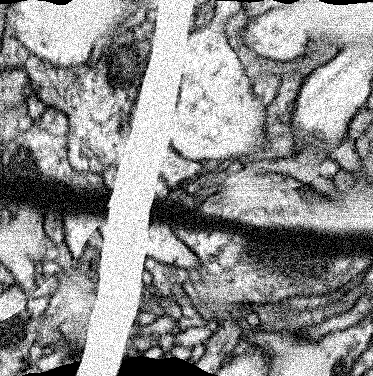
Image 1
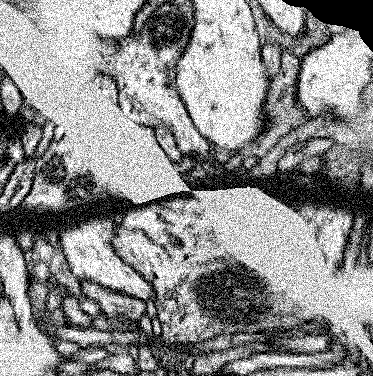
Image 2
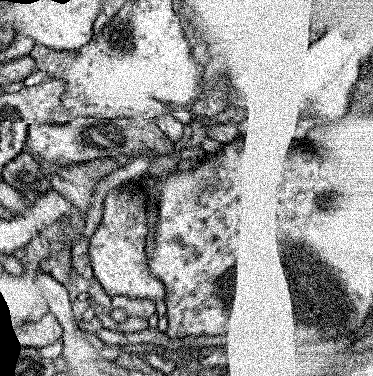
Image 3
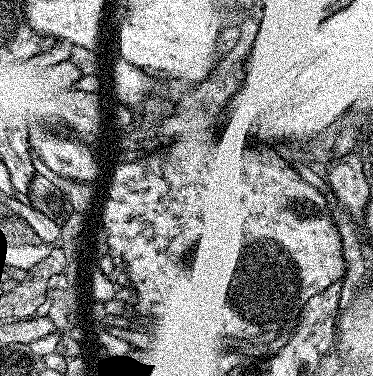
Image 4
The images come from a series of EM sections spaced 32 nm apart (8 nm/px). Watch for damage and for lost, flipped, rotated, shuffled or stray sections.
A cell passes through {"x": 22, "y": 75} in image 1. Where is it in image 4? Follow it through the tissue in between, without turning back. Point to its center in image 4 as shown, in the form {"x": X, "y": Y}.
{"x": 59, "y": 78}

